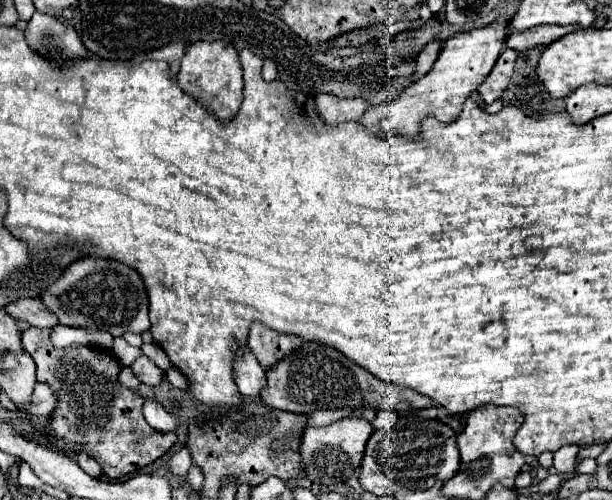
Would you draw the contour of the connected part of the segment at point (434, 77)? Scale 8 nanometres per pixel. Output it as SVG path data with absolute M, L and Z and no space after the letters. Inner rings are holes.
M498 19L486 27L472 29L466 33L454 33L450 35L438 53L438 59L434 61L434 67L416 83L406 87L398 99L370 107L362 117L362 125L368 127L376 135L416 135L418 123L424 119L424 115L434 115L438 121L454 121L460 115L460 105L466 101L466 97L478 89L478 85L486 79L486 75L492 71L498 55L502 53L502 45L506 43L508 33L508 21Z

